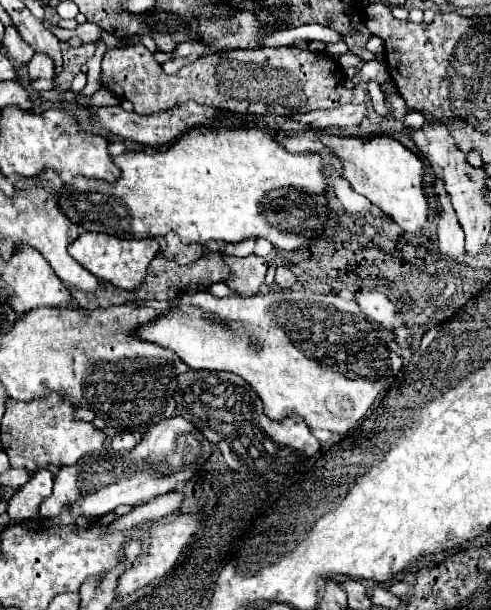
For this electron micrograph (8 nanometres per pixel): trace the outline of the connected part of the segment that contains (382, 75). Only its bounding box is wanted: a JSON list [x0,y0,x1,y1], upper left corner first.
[359,61,389,85]

